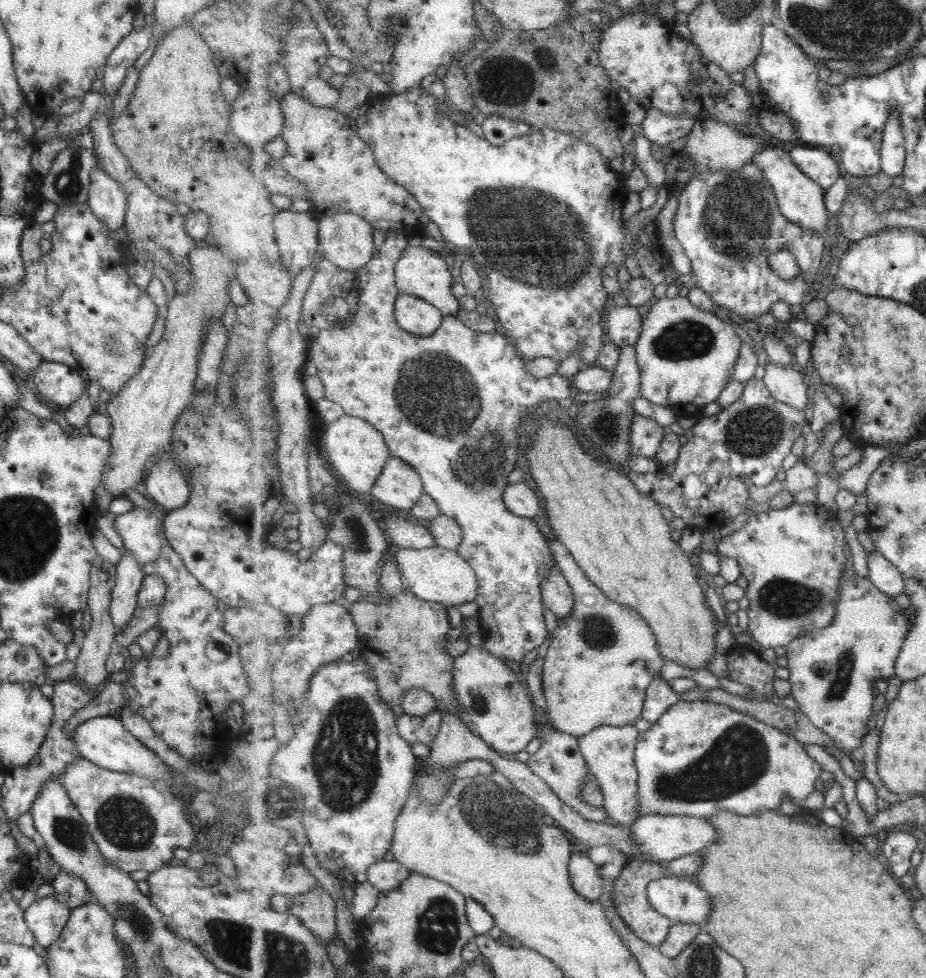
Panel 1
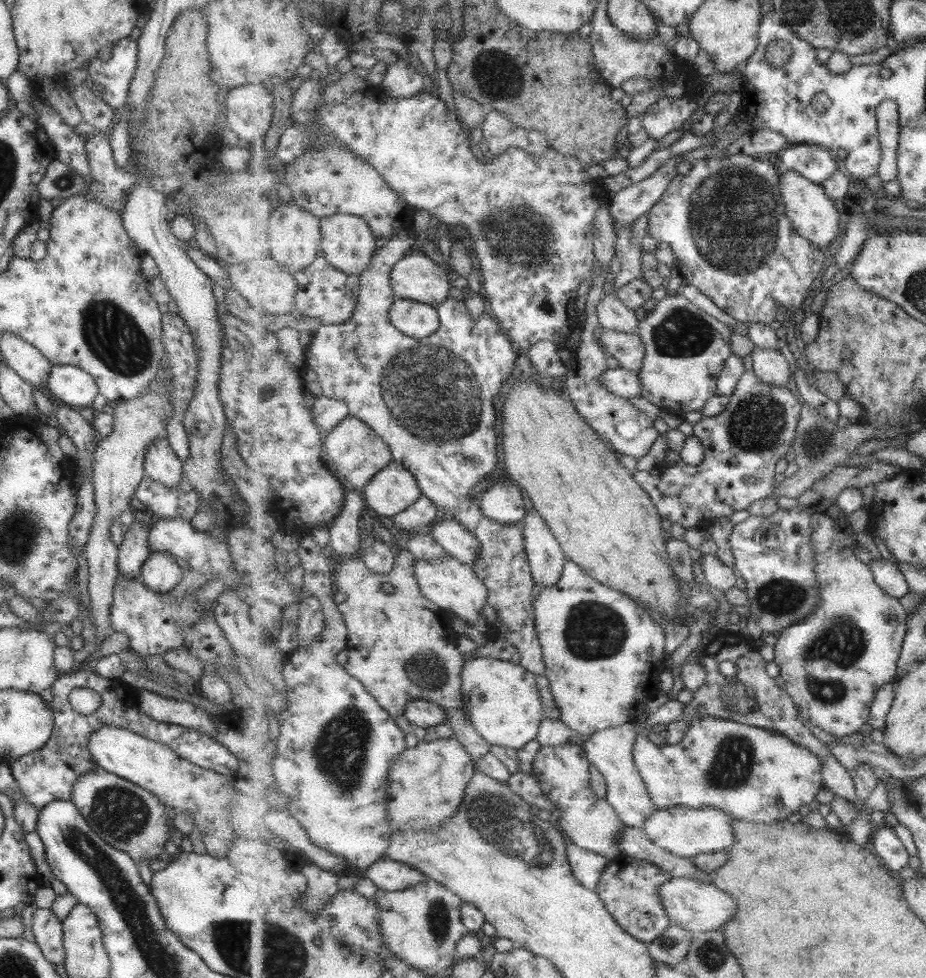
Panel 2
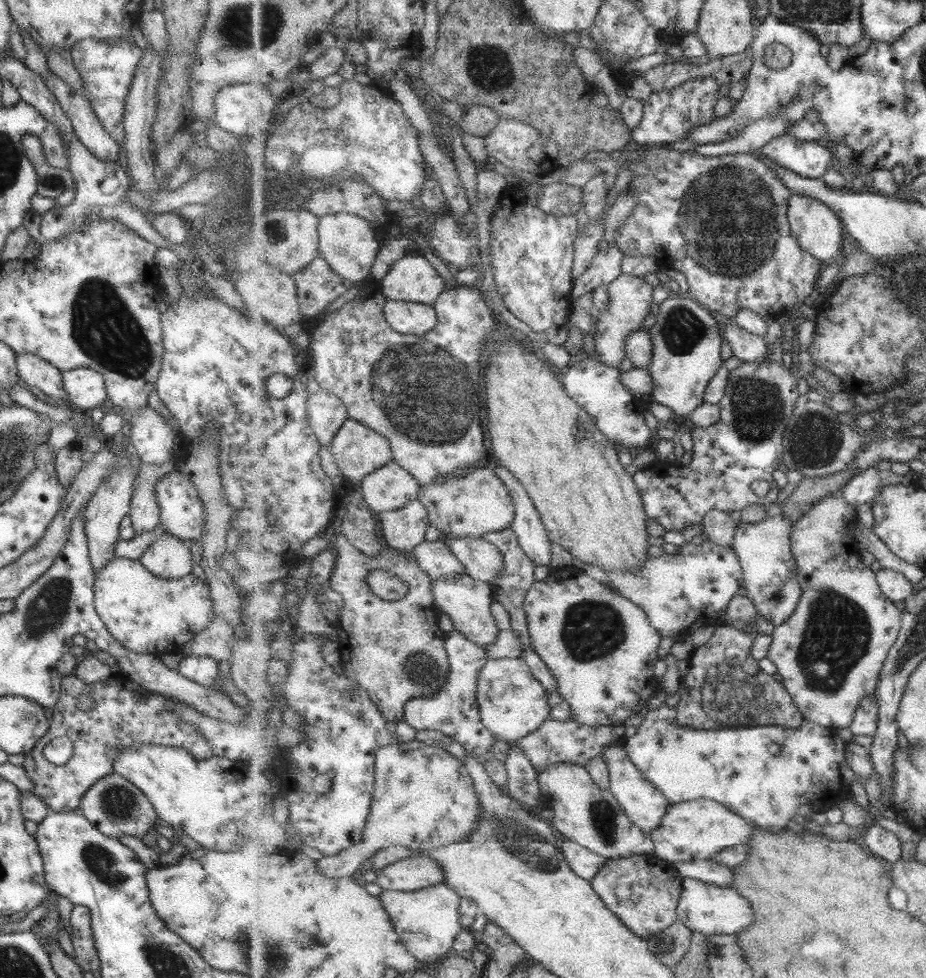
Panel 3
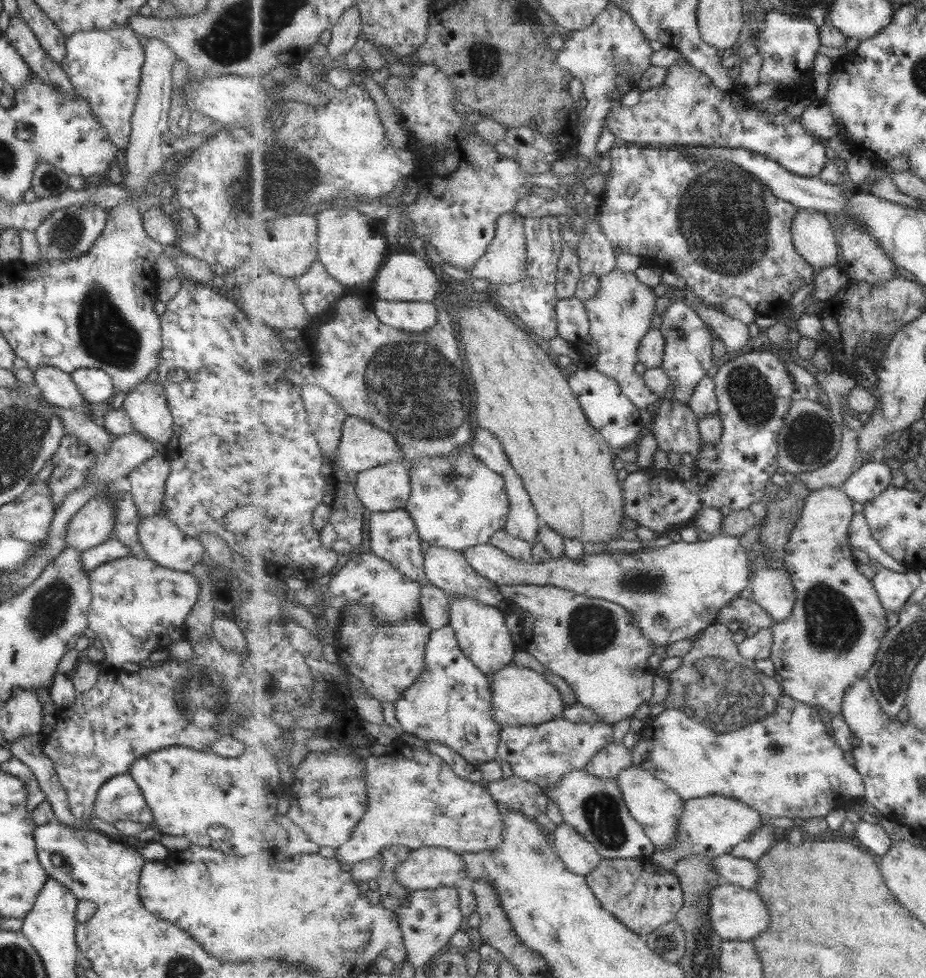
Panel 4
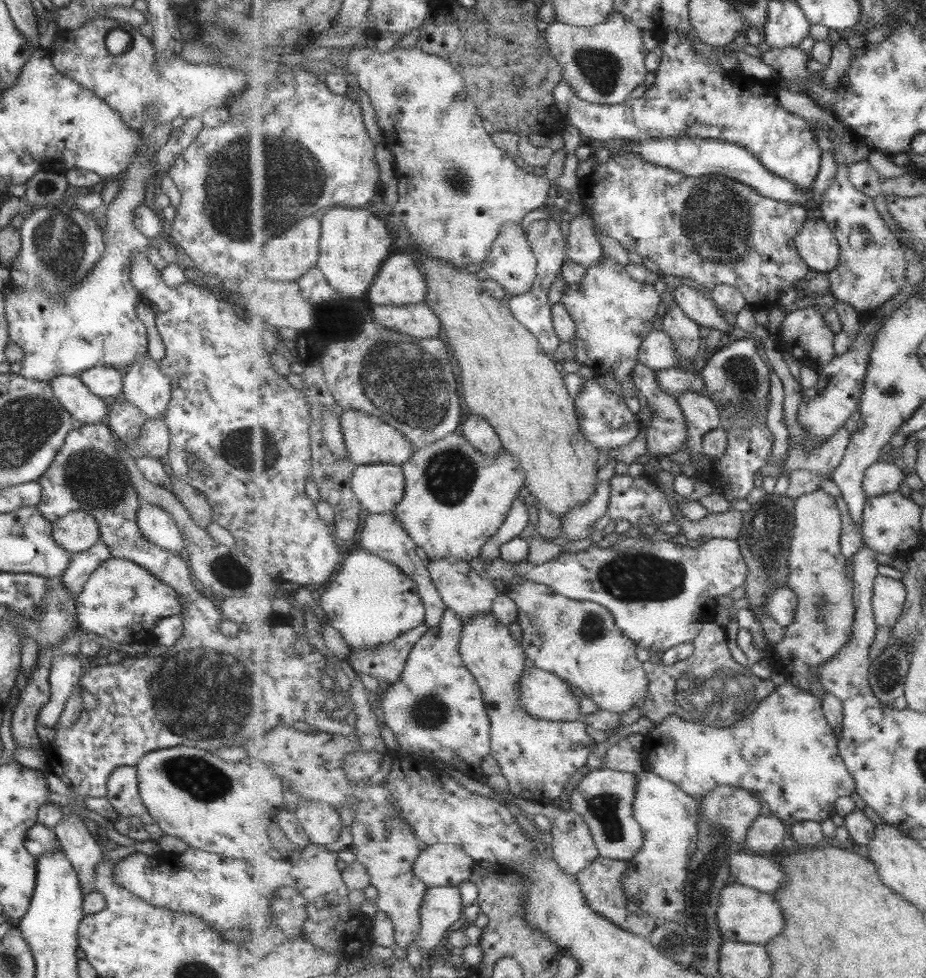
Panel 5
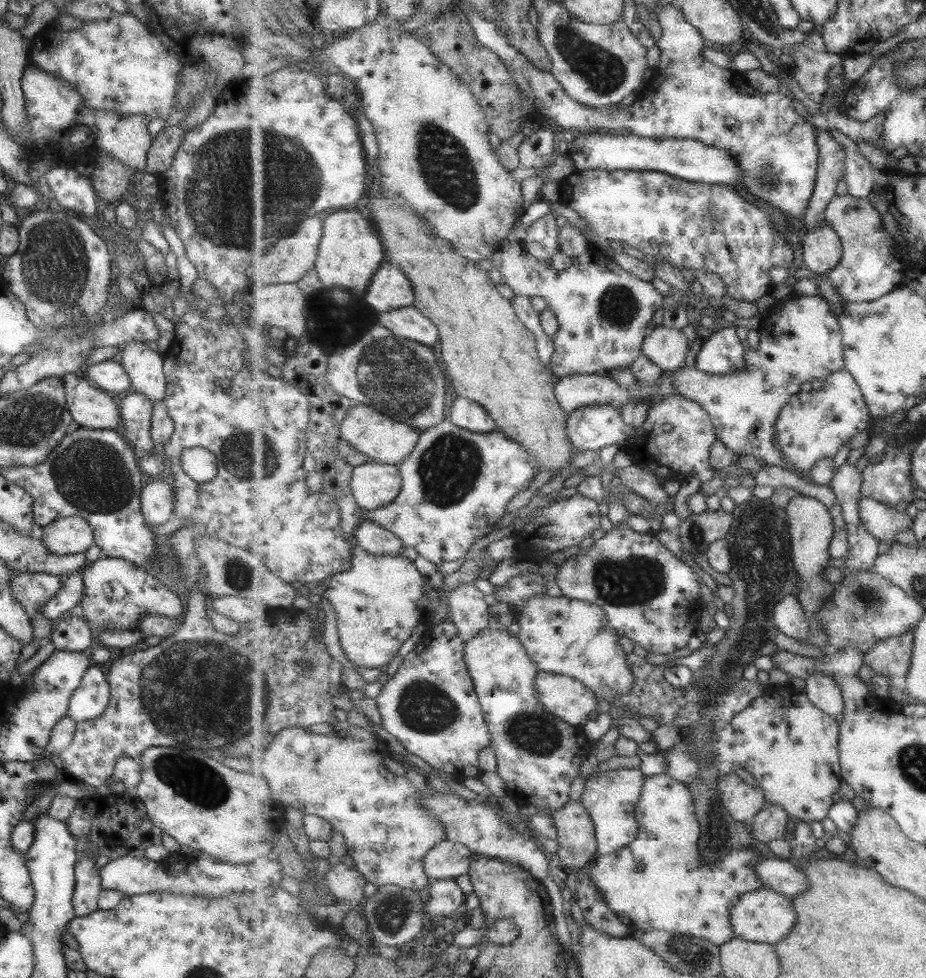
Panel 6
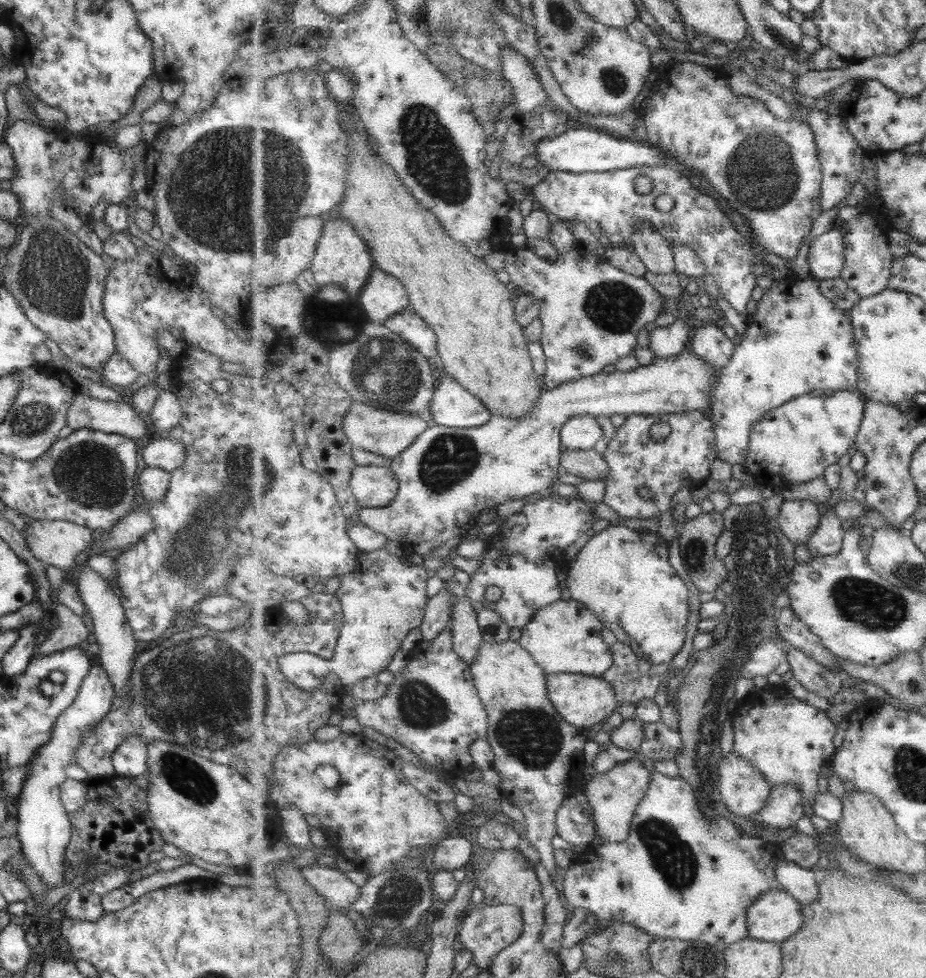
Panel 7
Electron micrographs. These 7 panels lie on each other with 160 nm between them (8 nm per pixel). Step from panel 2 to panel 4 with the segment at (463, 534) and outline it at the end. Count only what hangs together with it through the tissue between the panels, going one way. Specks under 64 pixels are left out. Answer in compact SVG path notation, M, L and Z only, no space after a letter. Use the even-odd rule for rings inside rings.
M719 534L710 540L695 541L694 543L678 541L664 547L644 548L640 553L614 552L584 555L580 559L567 556L560 559L551 558L545 563L525 562L513 558L507 551L493 546L490 542L479 544L463 551L471 566L479 575L488 578L498 586L539 585L558 586L565 590L574 590L577 594L593 598L603 598L609 602L625 606L630 611L643 634L651 639L656 647L668 646L679 640L693 639L708 626L718 620L719 611L727 606L731 600L750 587L751 568L749 558L743 546L739 544L739 537Z

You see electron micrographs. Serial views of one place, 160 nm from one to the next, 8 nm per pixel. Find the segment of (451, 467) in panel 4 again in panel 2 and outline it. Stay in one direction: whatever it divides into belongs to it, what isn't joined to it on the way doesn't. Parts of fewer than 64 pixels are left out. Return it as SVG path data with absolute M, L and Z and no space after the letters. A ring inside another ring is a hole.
M496 482L478 498L483 514L501 523L522 522L530 507L527 495L518 485Z

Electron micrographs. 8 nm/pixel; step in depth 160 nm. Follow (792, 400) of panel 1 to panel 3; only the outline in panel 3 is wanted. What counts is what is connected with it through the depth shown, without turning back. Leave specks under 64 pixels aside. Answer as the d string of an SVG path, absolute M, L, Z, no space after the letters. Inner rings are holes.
M734 322L727 324L723 330L723 336L730 344L732 353L739 360L751 364L761 364L769 361L768 345L764 344L763 338L747 332Z

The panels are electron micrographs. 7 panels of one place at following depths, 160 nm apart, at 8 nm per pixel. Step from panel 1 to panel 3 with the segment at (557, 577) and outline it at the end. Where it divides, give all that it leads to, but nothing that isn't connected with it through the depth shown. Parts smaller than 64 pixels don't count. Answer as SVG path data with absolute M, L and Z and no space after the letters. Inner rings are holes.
M494 456L490 458L488 465L506 483L510 489L510 495L514 498L516 515L512 527L518 535L518 541L523 550L526 550L535 566L547 566L551 570L550 573L553 572L555 568L550 566L553 542L542 521L542 515L535 506L534 499L530 497L523 483L509 469L498 463Z

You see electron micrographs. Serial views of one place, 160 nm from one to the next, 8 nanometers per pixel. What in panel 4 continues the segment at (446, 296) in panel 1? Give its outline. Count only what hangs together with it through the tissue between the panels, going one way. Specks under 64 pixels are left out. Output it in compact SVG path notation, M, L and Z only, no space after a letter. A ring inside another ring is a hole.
M391 252L386 261L382 264L382 269L376 274L373 280L374 299L388 301L419 301L419 302L435 302L437 294L441 291L439 284L439 276L429 268L429 264L425 262L425 258L419 257L417 254L397 254Z

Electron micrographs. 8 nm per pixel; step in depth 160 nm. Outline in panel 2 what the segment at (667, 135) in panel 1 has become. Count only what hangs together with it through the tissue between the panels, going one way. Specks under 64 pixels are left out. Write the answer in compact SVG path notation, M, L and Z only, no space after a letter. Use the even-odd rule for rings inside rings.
M689 96L662 97L650 105L641 117L642 127L649 137L663 138L673 130L685 127L685 124L697 108L695 100Z

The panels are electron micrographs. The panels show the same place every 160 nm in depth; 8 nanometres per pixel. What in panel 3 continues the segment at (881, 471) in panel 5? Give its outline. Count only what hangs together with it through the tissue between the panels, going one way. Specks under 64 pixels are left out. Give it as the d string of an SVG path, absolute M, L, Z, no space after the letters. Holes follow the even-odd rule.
M875 468L863 469L853 475L842 488L842 493L849 503L855 506L872 503L882 492L881 474Z

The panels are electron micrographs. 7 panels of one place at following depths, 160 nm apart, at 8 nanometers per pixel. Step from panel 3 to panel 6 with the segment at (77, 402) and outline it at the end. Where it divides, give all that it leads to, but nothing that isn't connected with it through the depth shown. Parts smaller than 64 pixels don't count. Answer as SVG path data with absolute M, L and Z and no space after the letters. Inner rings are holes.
M103 360L98 364L85 367L81 373L87 382L104 393L124 395L130 391L126 370L123 370L119 362Z

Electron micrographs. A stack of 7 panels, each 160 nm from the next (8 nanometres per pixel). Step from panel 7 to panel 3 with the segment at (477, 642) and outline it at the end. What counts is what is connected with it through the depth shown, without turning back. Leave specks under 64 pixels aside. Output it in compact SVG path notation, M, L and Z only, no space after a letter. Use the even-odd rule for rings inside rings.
M445 539L423 541L414 548L413 554L433 580L469 575L466 566L457 558Z

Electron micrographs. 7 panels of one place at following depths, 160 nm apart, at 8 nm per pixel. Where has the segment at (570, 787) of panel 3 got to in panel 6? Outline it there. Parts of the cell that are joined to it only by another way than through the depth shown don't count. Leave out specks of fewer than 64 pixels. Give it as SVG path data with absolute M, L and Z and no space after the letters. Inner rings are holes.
M618 768L589 775L580 802L591 816L598 841L598 854L619 852L639 836L636 809L644 789L646 774L641 769Z

